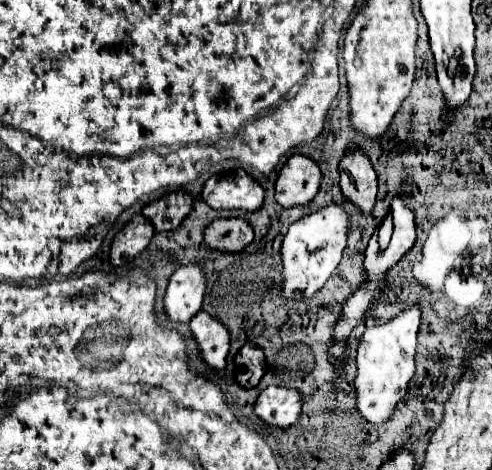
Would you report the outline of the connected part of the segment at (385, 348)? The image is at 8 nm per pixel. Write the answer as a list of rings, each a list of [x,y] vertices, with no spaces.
[[[412,304],[402,310],[398,316],[388,320],[386,324],[376,324],[366,328],[358,346],[358,374],[356,374],[356,390],[358,390],[358,410],[370,424],[386,422],[396,404],[406,394],[408,382],[414,376],[414,354],[416,354],[416,334],[420,328],[420,306]]]

